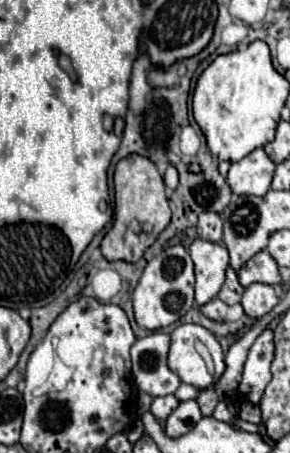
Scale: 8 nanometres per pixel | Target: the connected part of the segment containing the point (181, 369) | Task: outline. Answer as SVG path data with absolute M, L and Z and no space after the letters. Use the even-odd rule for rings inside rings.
M181 324L171 334L171 350L169 350L169 368L185 382L195 386L197 390L213 388L215 380L225 372L225 360L223 350L217 342L217 338L197 324ZM195 342L201 342L207 346L213 362L215 362L215 380L207 372L207 366L199 352L195 350Z

